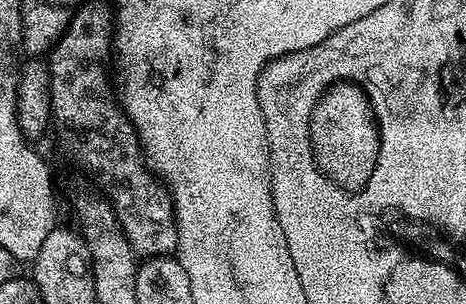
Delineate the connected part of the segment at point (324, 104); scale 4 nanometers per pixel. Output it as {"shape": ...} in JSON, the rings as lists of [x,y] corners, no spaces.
{"shape":[[[339,82],[318,99],[310,120],[310,141],[318,168],[342,190],[357,190],[370,180],[378,161],[382,137],[375,105],[358,84]]]}

